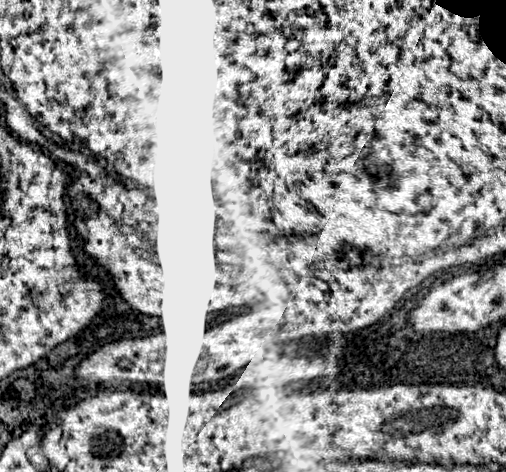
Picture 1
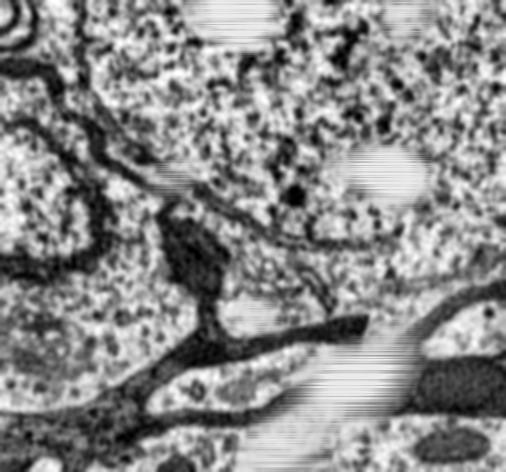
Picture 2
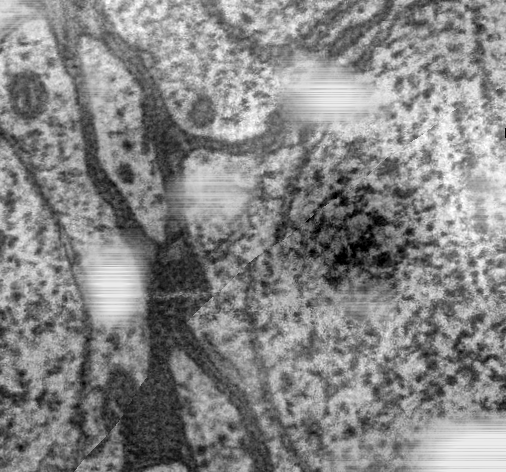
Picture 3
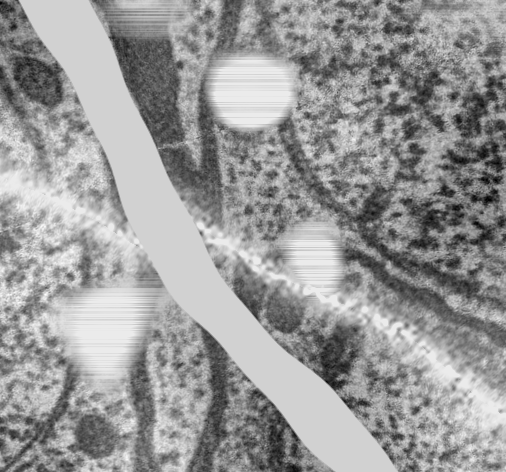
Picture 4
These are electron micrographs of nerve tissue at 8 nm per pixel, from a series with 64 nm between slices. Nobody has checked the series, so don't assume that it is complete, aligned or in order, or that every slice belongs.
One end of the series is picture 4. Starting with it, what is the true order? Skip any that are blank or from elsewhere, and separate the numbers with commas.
4, 3, 2, 1

